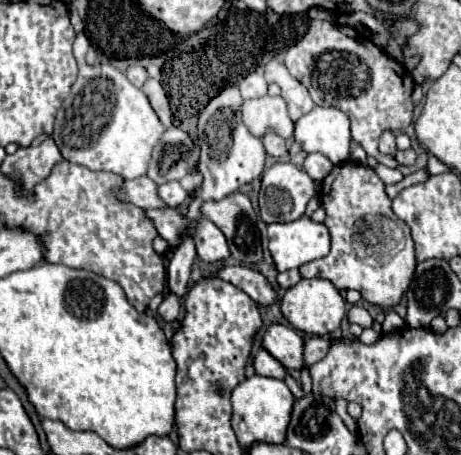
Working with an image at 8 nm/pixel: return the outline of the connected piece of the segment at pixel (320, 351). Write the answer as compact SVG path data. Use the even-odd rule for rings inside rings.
M313 336L313 338L305 340L305 366L319 362L329 352L329 346L331 346L331 338Z

